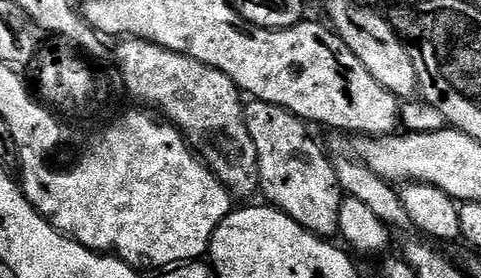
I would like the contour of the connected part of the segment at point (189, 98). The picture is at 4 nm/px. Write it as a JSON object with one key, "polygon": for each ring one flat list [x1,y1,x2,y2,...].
{"polygon":[[137,38,123,39,123,44,115,50,118,59,118,72,122,75,122,84,139,100,139,105,158,104,169,123,181,133,183,140,190,145,191,152,206,165,206,168,230,191,231,197,250,196,258,188,258,159,248,138,248,130,242,118,242,104,238,102,240,93,223,72,210,66,204,66,184,54,164,50,147,40]]}

